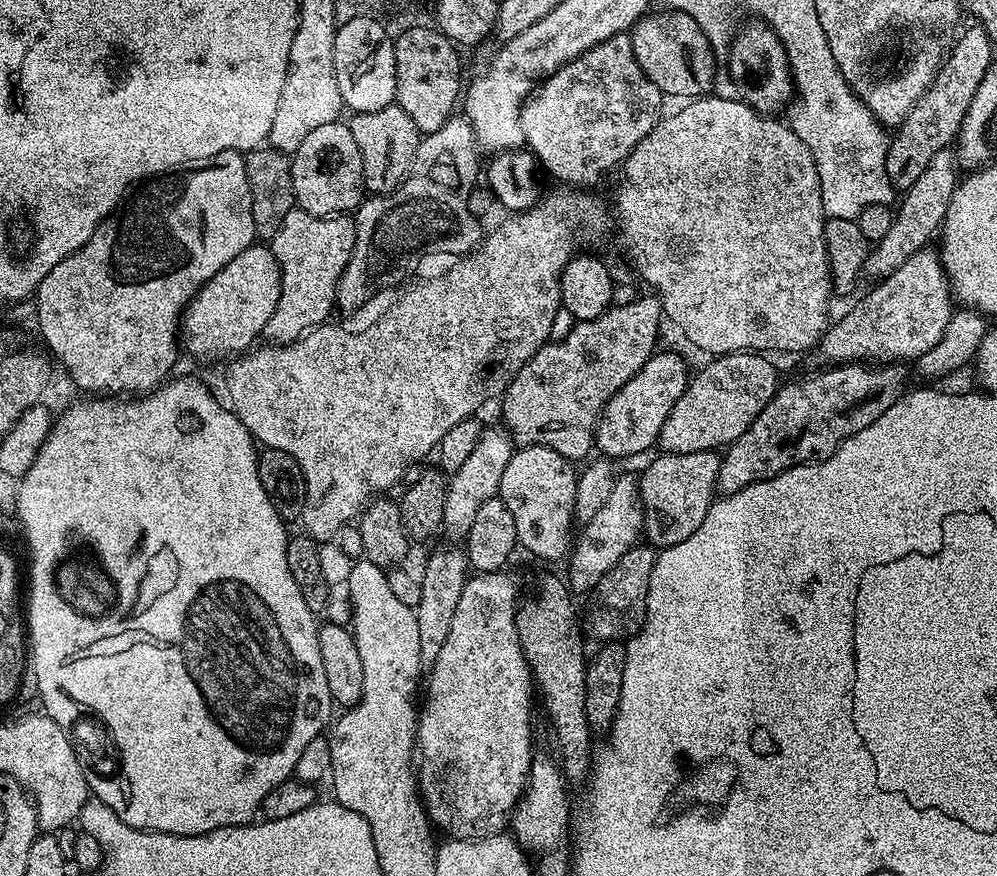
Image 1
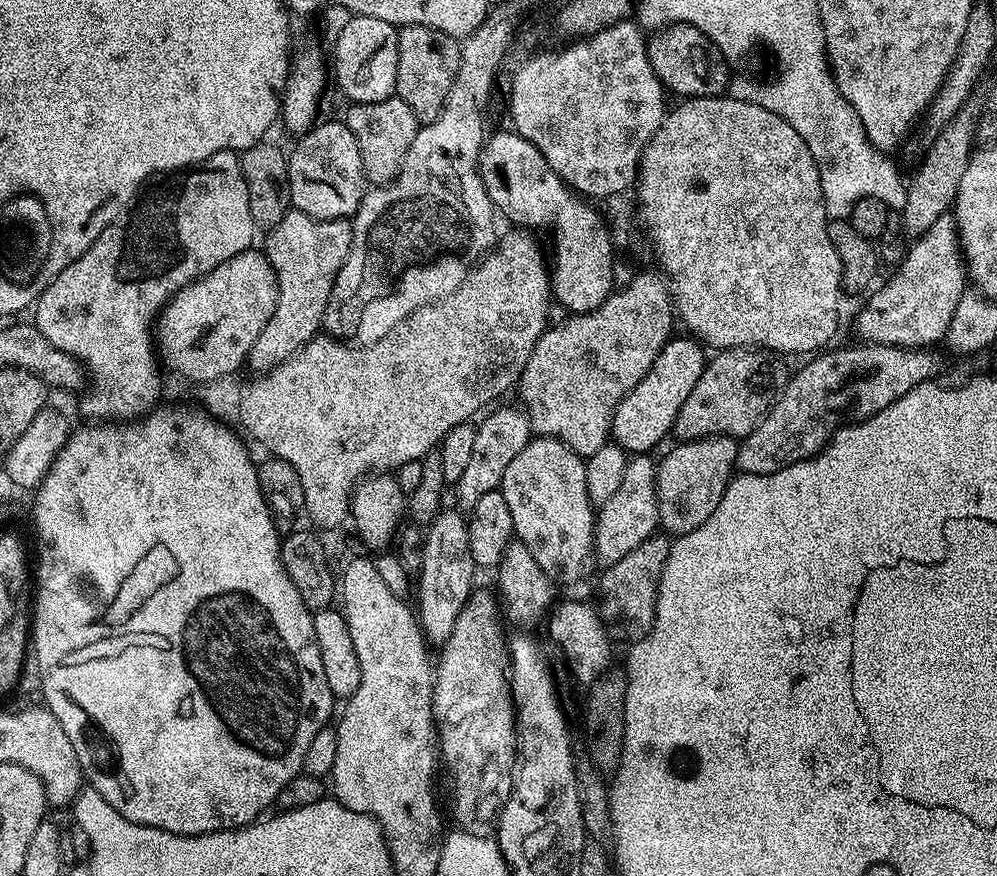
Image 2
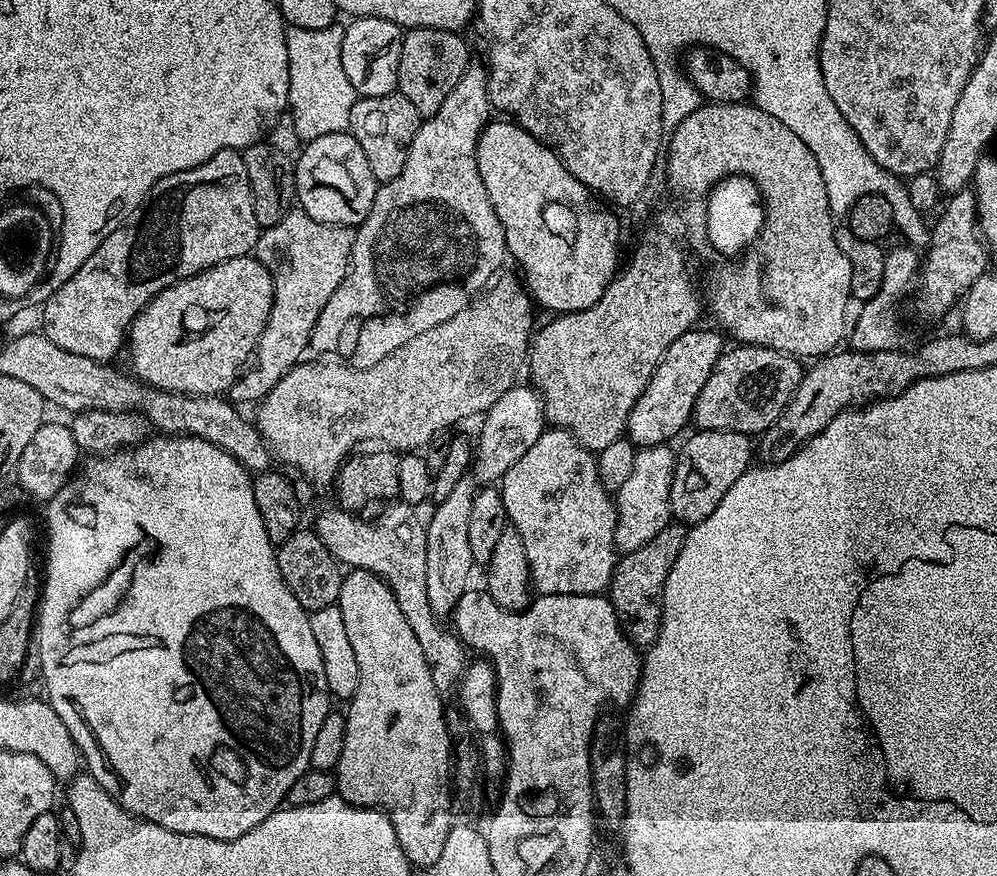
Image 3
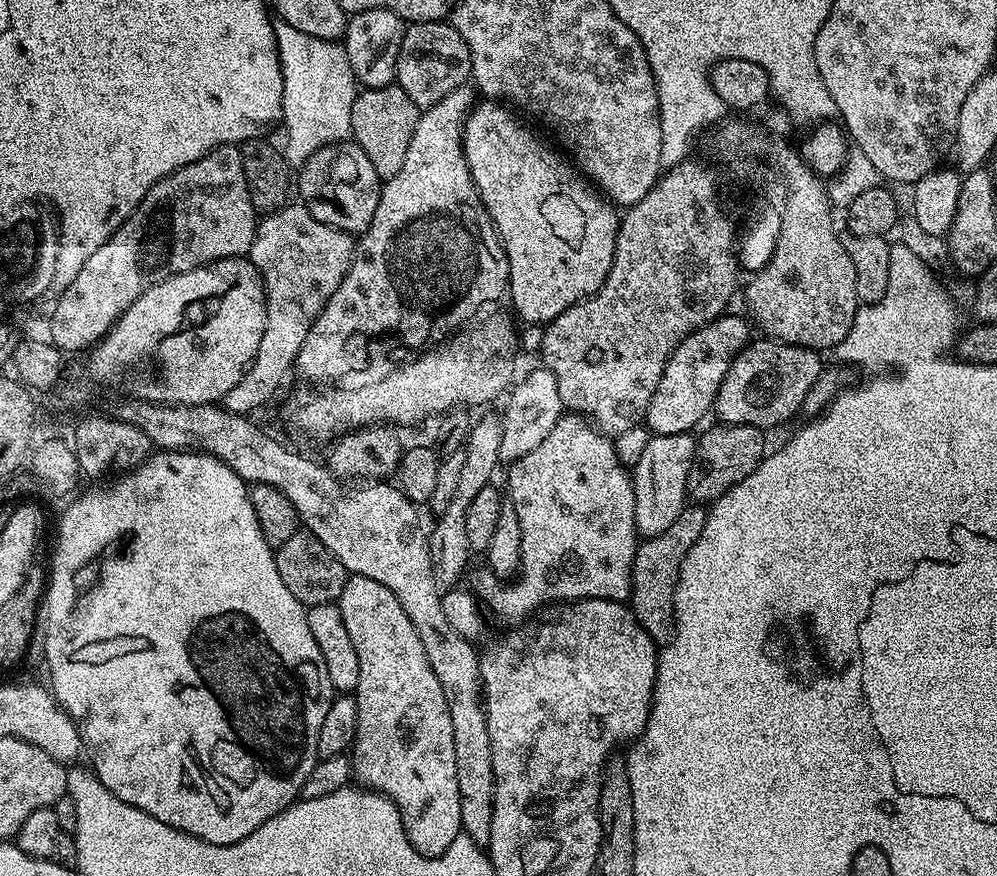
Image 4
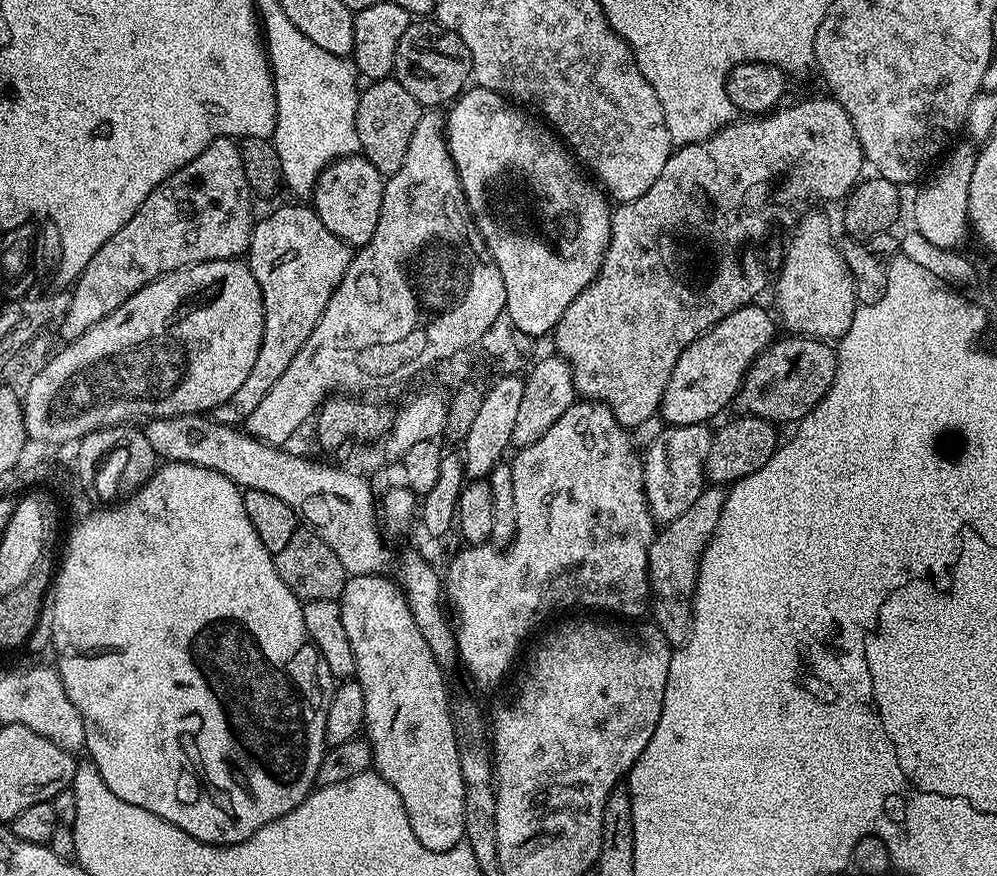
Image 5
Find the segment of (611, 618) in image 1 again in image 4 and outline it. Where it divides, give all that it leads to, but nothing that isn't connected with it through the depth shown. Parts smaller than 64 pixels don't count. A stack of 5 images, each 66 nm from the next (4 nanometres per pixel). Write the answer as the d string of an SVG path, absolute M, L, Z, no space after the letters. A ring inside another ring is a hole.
M686 506L682 514L678 514L674 526L662 530L662 534L649 536L637 543L632 563L630 607L636 620L646 630L646 634L650 634L650 638L656 641L657 645L663 646L672 638L676 626L672 603L676 593L676 583L680 577L680 567L690 546L694 546L698 534L702 534L702 526L706 526L707 517L707 511L703 507Z

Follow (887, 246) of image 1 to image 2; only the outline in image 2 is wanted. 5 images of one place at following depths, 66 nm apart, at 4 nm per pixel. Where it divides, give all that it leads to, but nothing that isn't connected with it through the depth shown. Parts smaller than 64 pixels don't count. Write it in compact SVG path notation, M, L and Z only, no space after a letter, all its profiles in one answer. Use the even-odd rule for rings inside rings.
M972 106L963 107L935 136L936 141L929 146L916 177L908 184L908 201L902 209L904 228L912 238L930 230L930 226L955 205L958 182L962 182L962 174L966 174L968 160L974 151L972 139L975 141L978 136L978 112Z

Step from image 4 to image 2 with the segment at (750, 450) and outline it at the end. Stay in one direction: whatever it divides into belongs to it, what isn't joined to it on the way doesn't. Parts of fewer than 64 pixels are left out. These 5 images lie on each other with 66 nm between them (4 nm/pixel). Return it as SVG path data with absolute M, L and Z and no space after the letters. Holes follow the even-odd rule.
M707 436L701 440L686 440L677 443L677 445L677 448L670 449L664 457L659 457L656 465L656 501L658 502L658 514L660 515L659 527L673 537L685 536L690 530L698 530L698 526L702 526L702 522L706 522L706 518L710 518L710 514L714 514L714 509L718 507L718 502L722 502L722 494L726 490L729 480L732 479L737 471L736 455L740 449L739 443L730 436Z

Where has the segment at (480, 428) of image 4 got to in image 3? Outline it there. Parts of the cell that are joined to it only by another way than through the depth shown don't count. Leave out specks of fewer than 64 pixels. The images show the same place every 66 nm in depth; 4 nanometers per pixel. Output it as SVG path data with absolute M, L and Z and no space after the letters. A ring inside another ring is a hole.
M473 475L463 476L450 490L447 498L434 507L431 518L427 519L426 534L426 594L429 595L430 608L436 616L444 618L451 615L458 599L469 591L470 576L475 560L470 551L470 513L473 498L478 491L478 482Z

